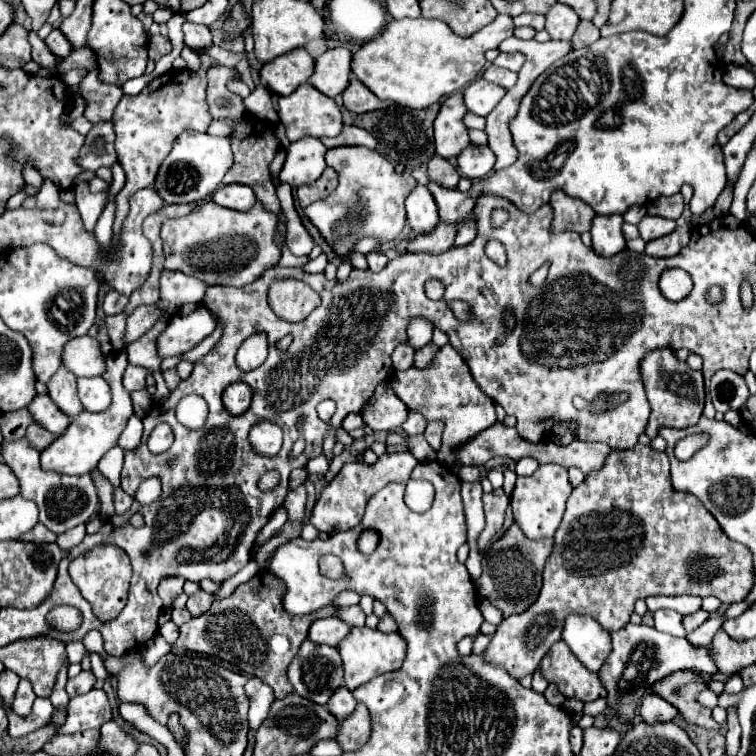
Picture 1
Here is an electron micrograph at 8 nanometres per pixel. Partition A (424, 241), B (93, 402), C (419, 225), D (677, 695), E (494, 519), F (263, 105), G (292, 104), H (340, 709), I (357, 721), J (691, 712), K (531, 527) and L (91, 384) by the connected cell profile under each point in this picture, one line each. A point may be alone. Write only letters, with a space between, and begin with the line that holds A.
A
B L
C
D J
E
F
G
H
I
K

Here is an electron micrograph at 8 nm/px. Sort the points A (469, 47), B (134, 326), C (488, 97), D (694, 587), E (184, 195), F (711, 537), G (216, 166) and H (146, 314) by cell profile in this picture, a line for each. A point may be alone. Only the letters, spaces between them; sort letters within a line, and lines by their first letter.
A
B H
C
D F
E G

